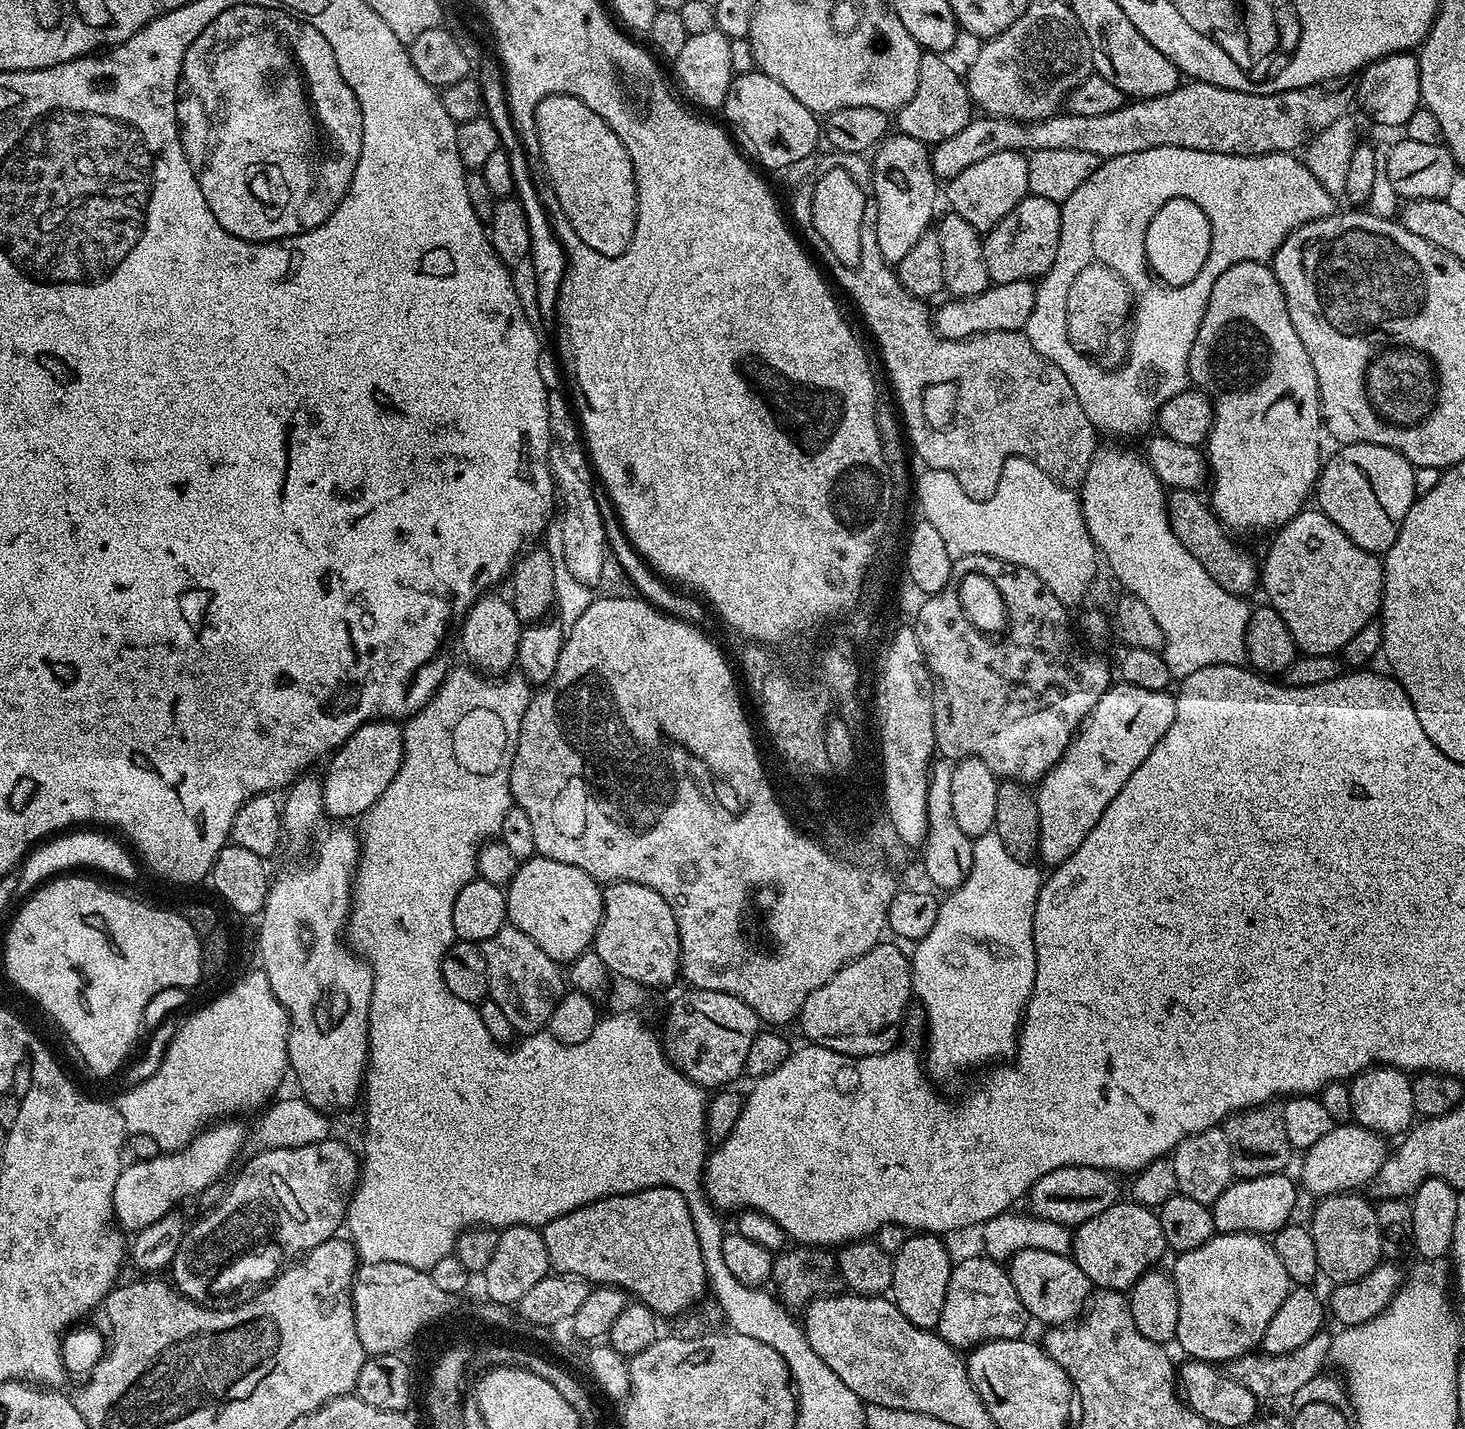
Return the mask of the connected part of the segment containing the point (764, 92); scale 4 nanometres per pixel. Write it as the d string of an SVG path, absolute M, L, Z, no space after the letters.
M759 70L733 75L722 115L734 127L740 128L749 146L756 151L757 158L768 168L782 170L790 166L790 162L813 155L817 151L816 143L822 140L822 124L817 113L802 106L802 102L798 102L782 82Z

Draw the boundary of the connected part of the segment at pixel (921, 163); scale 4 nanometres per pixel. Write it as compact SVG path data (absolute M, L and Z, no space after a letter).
M888 134L884 136L874 148L874 154L876 157L872 160L872 192L870 188L871 199L876 202L876 237L878 238L878 246L880 247L880 255L889 264L896 266L902 258L906 258L906 254L910 254L910 250L914 250L914 242L918 242L918 238L922 236L924 231L929 229L931 224L928 224L932 220L932 211L936 208L936 187L938 187L938 181L934 170L932 169L932 158L930 155L929 145L918 142L918 138L910 138L903 134Z

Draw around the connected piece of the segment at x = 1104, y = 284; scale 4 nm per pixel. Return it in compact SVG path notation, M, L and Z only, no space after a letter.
M1090 263L1075 276L1067 295L1068 336L1073 344L1085 351L1100 350L1107 344L1123 318L1125 321L1129 308L1130 296L1123 279L1104 264Z

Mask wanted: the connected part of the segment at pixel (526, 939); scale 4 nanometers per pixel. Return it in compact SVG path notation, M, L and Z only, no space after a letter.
M500 928L498 934L483 941L482 947L488 971L488 996L502 1008L515 1031L531 1034L547 1029L556 1004L566 992L561 965L550 959L534 938L522 934L520 928Z

